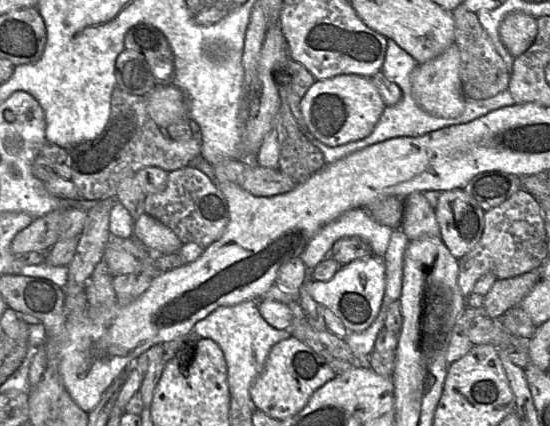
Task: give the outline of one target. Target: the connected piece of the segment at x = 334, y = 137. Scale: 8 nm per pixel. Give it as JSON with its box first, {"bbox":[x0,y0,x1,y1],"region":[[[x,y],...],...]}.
{"bbox":[300,74,385,146],"region":[[[354,74],[316,80],[300,102],[300,110],[309,131],[328,146],[339,146],[367,137],[385,107],[370,78]]]}

